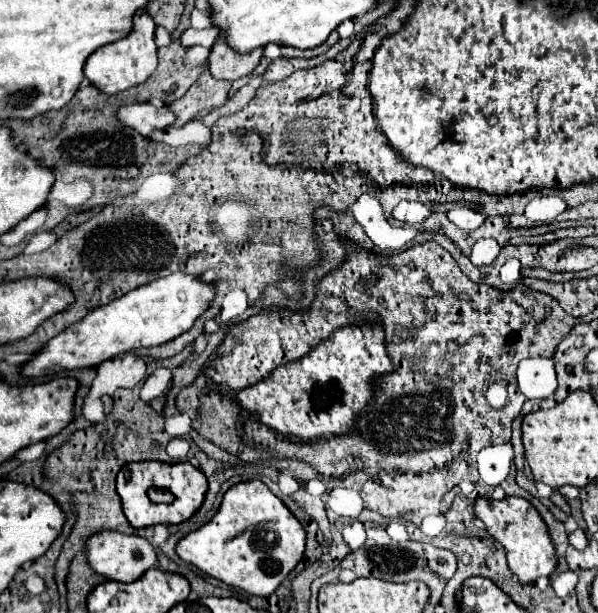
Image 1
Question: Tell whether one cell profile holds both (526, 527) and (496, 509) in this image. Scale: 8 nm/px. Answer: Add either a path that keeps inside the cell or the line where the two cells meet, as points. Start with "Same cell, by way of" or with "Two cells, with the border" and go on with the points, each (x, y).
Same cell, by way of (502, 506)

